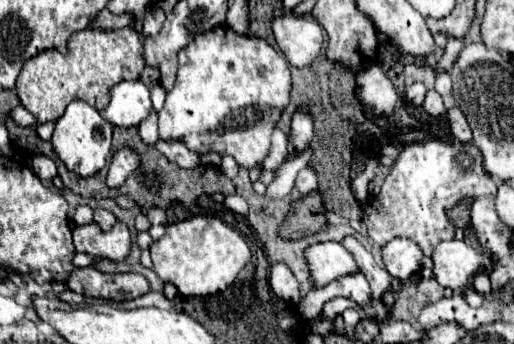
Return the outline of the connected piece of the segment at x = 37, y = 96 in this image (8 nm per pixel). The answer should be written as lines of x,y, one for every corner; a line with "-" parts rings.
133,26
109,32
85,28
71,36
67,54
43,50
29,58
17,78
17,94
37,122
55,122
71,100
85,100
103,110
109,104
109,90
121,80
137,80
143,68
143,40

